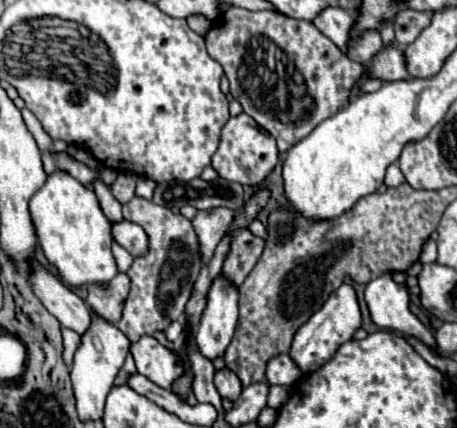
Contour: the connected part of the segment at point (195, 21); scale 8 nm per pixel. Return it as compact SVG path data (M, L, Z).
M189 16L189 18L187 18L187 22L189 22L191 30L195 30L195 32L197 32L197 34L201 34L201 36L205 36L205 32L211 28L211 22L209 22L209 20L205 20L203 16Z

